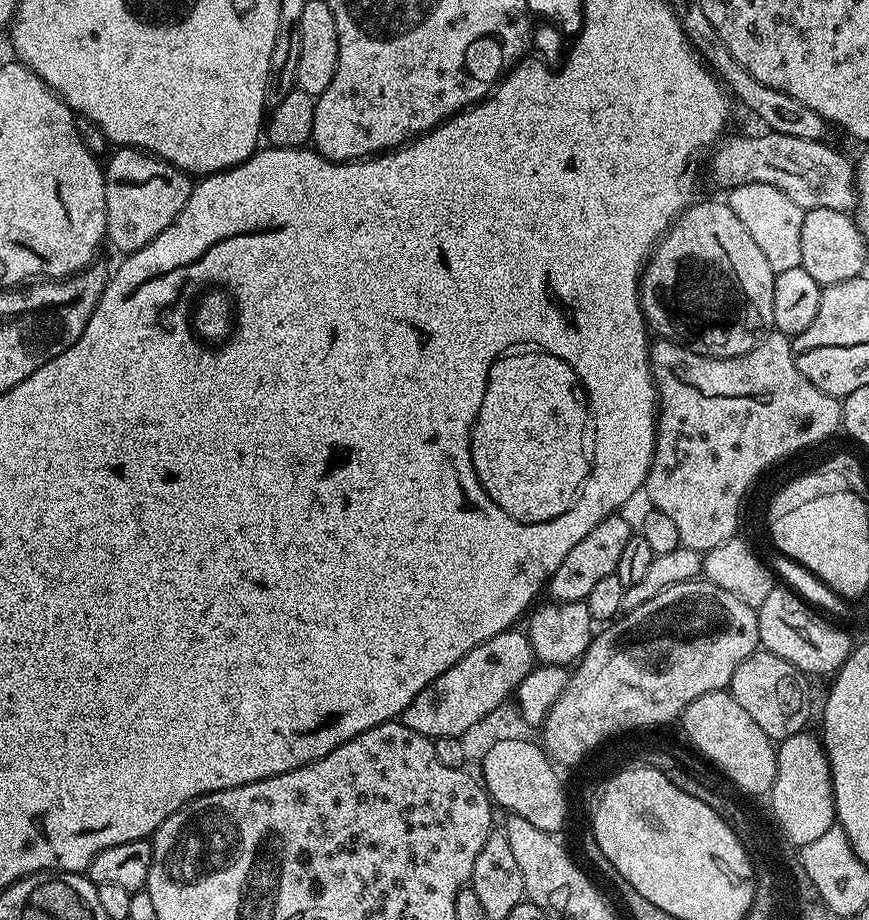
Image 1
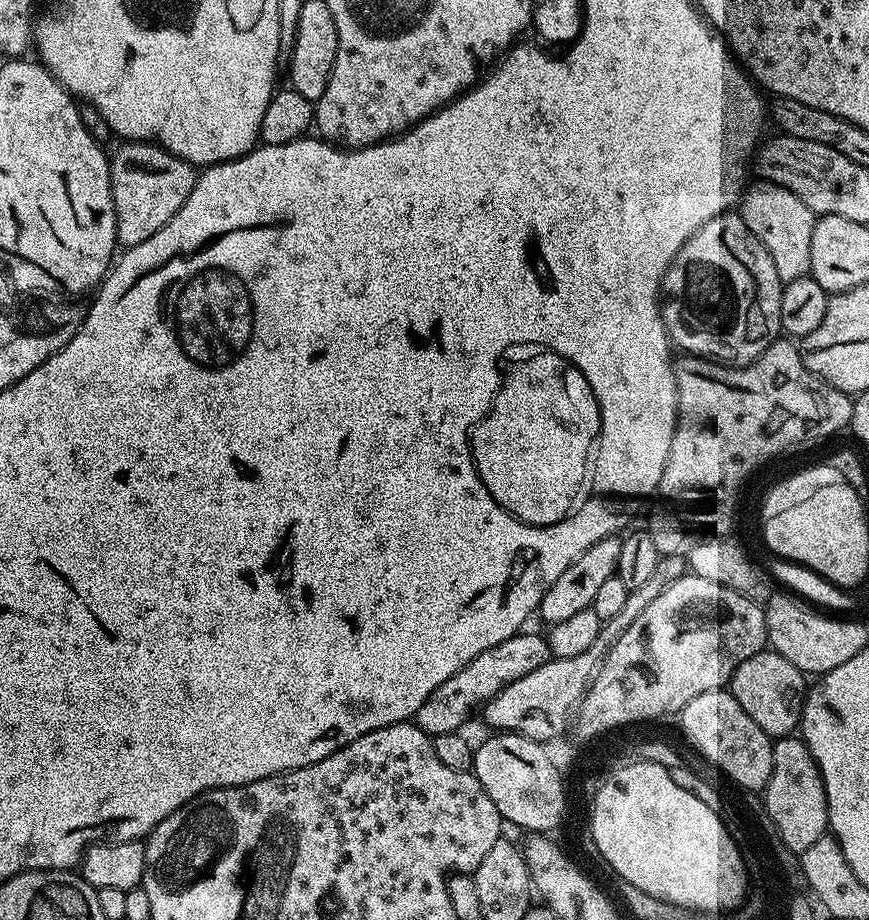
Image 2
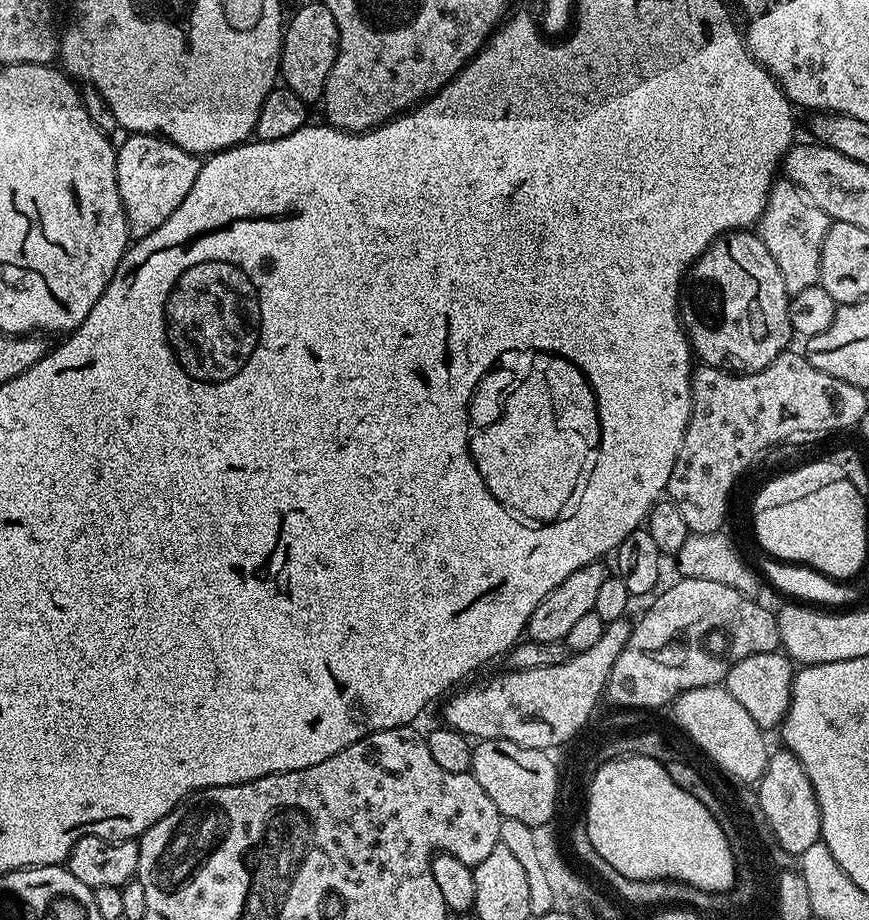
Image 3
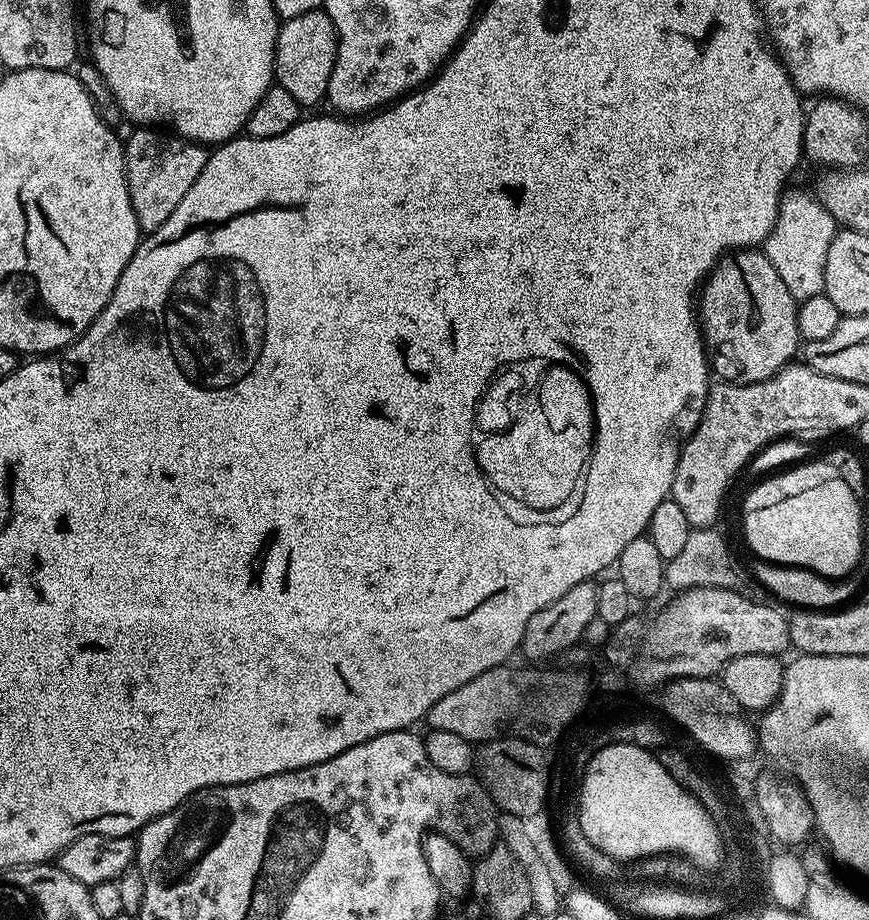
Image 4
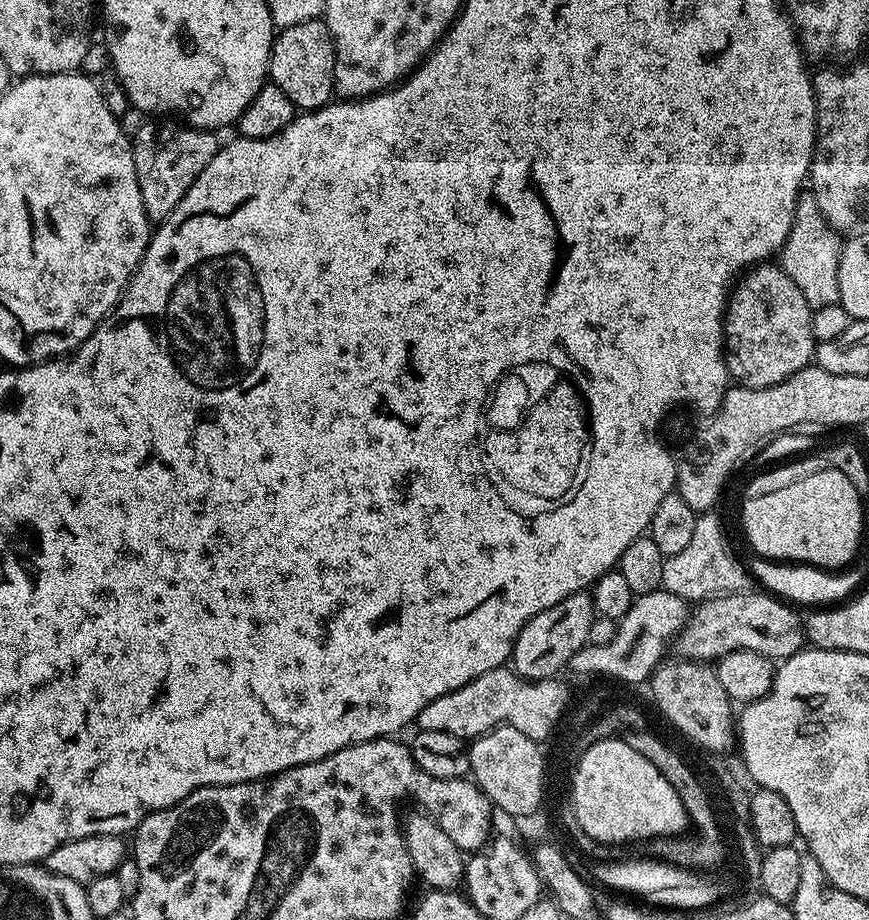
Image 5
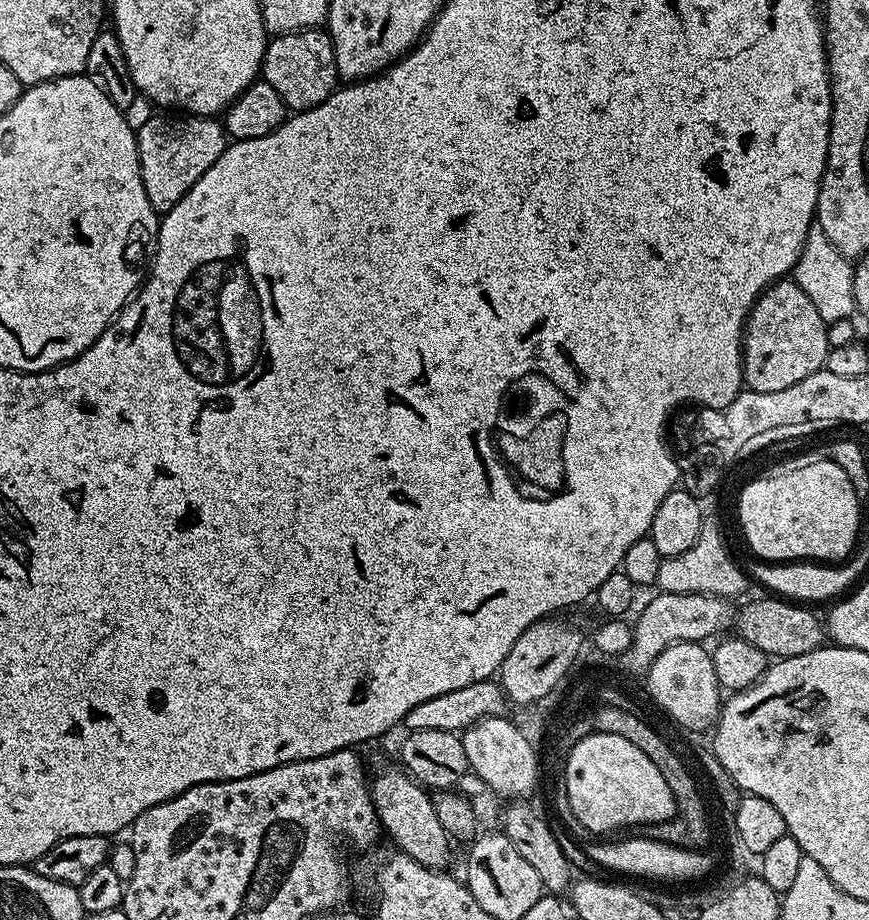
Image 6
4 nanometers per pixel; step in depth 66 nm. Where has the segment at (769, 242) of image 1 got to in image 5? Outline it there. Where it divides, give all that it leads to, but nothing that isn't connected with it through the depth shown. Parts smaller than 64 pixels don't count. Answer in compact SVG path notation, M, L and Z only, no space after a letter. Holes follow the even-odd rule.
M810 194L801 195L796 203L794 222L784 247L778 253L778 266L802 290L802 298L813 310L840 303L838 294L838 262L840 261L841 237L822 218L818 202Z

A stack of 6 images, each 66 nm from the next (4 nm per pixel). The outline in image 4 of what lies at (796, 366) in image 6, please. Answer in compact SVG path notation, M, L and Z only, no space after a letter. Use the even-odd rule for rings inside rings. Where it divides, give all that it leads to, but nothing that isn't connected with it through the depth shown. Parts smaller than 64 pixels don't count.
M737 250L729 255L723 256L719 264L724 268L724 372L719 376L719 379L729 384L753 384L754 382L762 382L766 378L778 374L778 370L782 370L787 364L793 363L801 351L802 341L798 328L798 314L796 313L798 301L792 297L790 290L786 290L782 278L778 278L778 270L774 270L770 258L764 255L763 251Z

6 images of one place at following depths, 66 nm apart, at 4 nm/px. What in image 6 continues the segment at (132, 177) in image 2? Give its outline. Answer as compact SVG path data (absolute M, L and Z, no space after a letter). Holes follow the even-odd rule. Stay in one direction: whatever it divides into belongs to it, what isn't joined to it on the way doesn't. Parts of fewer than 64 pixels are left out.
M153 114L150 122L146 122L146 126L135 129L135 133L142 186L146 186L146 198L150 198L150 206L154 206L154 210L158 214L169 212L190 191L194 182L198 182L198 178L202 178L202 174L206 174L206 170L210 170L210 166L214 166L214 162L218 162L218 158L222 158L224 149L230 143L223 123L210 116Z

